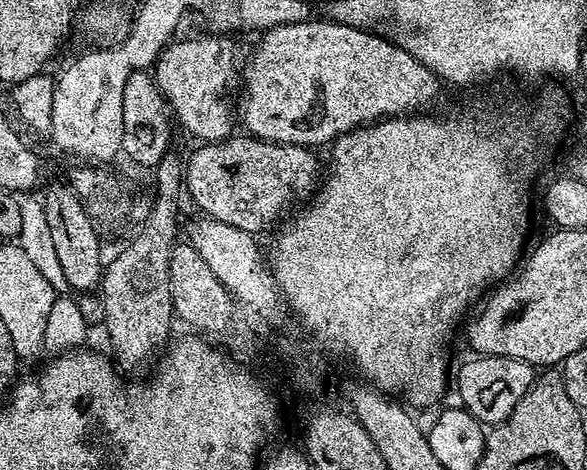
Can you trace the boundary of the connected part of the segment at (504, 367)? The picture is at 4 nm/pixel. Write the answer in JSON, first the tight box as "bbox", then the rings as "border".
{"bbox":[454,355,537,427],"border":[[[476,355],[460,369],[460,374],[455,374],[454,389],[460,392],[459,404],[467,409],[470,415],[474,415],[485,426],[491,427],[500,421],[505,421],[518,407],[518,399],[526,395],[526,391],[536,380],[537,370],[530,363],[522,359],[510,359],[509,357],[486,357]]]}

